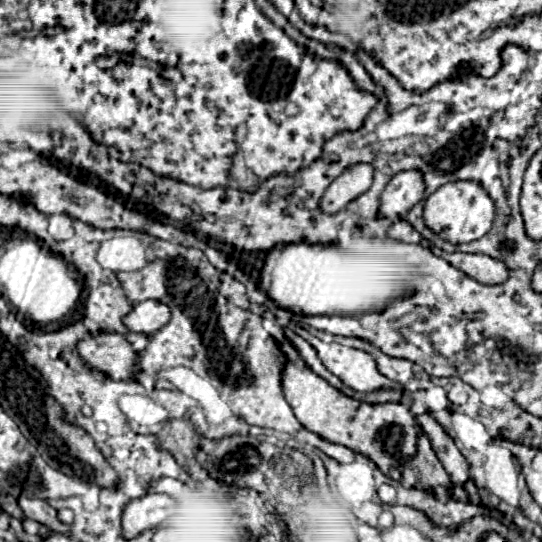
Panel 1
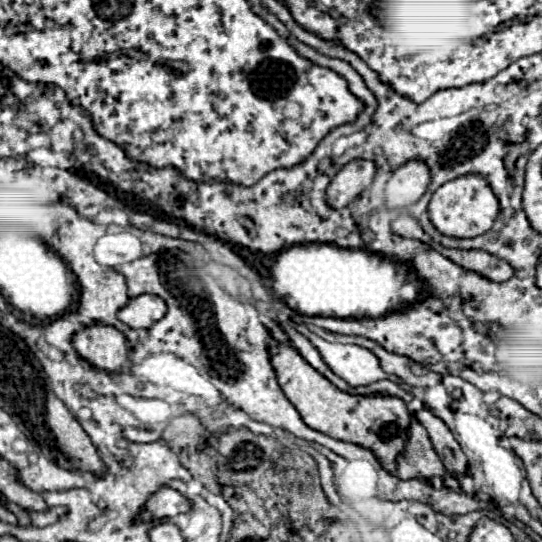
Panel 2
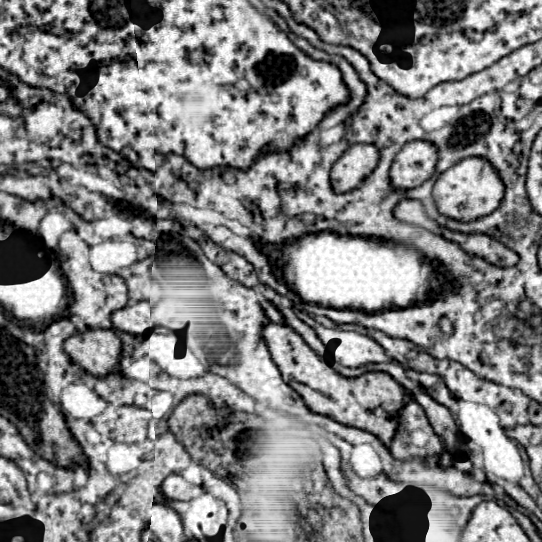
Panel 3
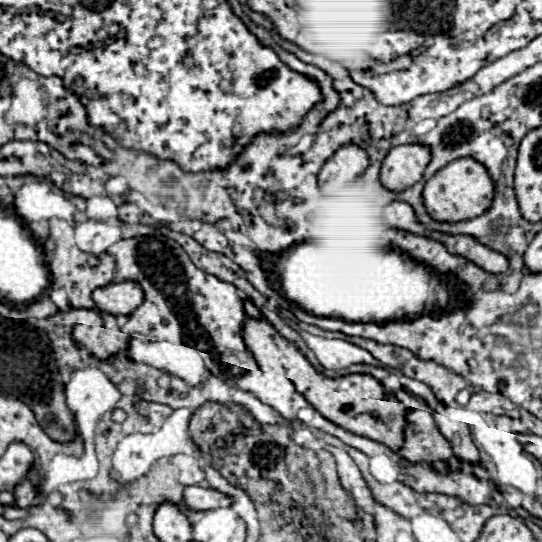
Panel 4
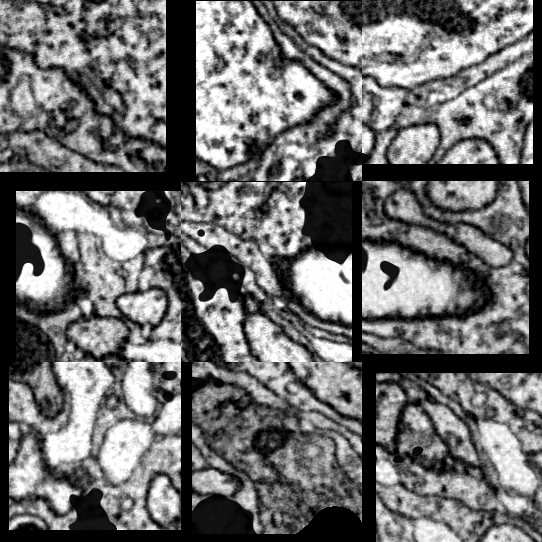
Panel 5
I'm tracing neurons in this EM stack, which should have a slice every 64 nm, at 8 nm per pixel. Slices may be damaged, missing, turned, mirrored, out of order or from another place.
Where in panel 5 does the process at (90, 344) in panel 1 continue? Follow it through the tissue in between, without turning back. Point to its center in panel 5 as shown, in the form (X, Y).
(97, 336)

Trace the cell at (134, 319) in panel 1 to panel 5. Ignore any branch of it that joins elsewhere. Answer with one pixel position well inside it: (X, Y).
(149, 307)

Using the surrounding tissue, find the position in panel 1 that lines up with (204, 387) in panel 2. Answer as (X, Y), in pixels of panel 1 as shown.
(204, 387)

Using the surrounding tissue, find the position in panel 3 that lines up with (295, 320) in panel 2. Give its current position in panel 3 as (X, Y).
(296, 309)

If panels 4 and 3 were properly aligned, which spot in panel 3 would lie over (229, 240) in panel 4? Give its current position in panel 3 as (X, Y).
(244, 232)

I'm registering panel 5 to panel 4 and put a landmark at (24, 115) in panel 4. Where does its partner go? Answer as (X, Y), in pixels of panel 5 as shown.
(23, 109)

